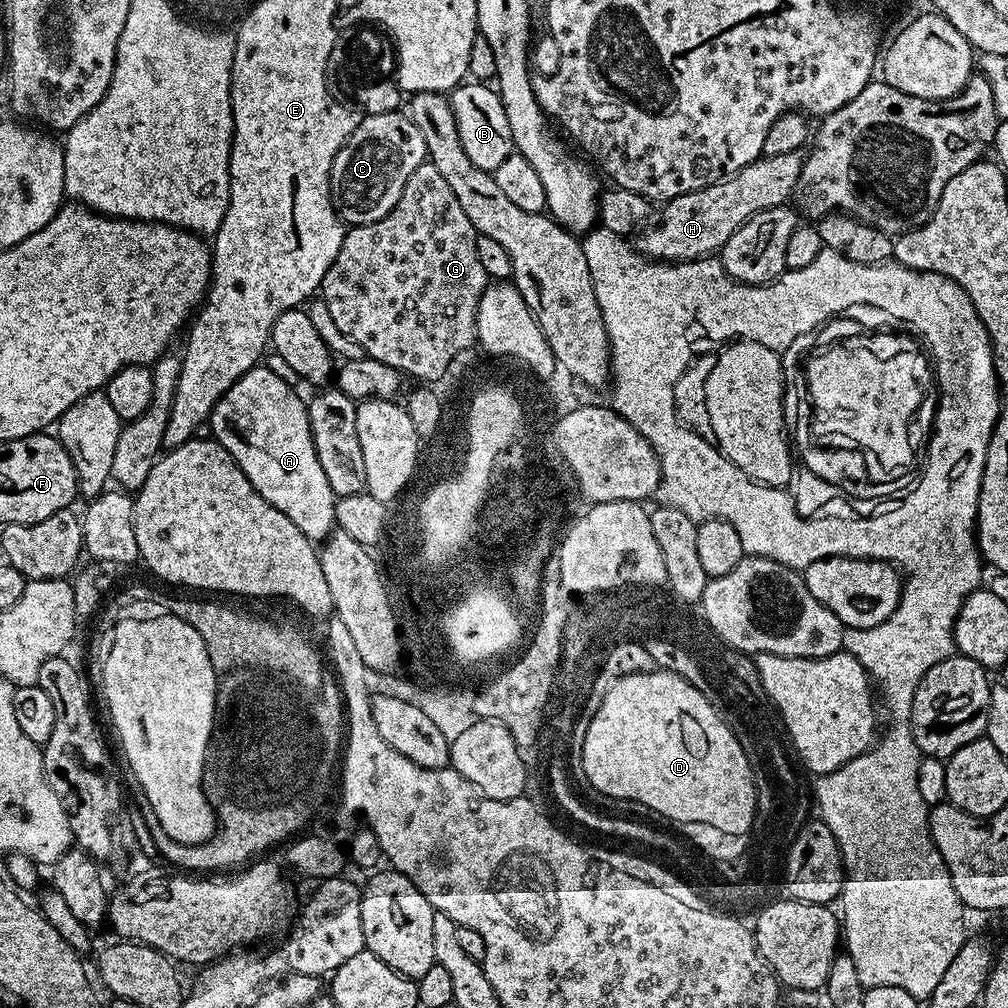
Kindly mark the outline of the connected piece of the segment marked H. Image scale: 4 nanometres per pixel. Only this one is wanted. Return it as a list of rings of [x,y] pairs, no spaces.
[[[795,151],[777,156],[761,155],[760,159],[742,166],[733,176],[714,182],[702,190],[682,194],[667,201],[660,213],[649,219],[635,233],[634,247],[649,260],[679,262],[700,260],[719,253],[734,230],[738,230],[754,214],[770,210],[793,199],[798,174],[804,165],[805,153]]]

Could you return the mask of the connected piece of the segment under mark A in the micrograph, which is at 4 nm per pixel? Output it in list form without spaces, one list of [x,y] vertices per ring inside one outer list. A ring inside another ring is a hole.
[[[257,366],[251,368],[250,371],[242,378],[238,378],[238,382],[234,382],[234,386],[230,386],[230,390],[226,390],[226,394],[222,394],[222,398],[214,406],[210,417],[211,435],[214,437],[216,443],[230,453],[234,458],[234,462],[246,474],[246,478],[258,490],[258,494],[262,494],[262,498],[266,498],[266,502],[270,502],[278,510],[282,510],[282,514],[286,514],[286,518],[290,518],[290,522],[294,522],[294,526],[298,526],[298,530],[302,530],[308,535],[309,540],[313,542],[320,542],[325,539],[333,531],[336,523],[336,501],[338,499],[335,492],[332,491],[330,482],[326,478],[326,470],[322,470],[322,462],[318,460],[318,454],[314,448],[314,438],[310,430],[310,418],[308,417],[308,405],[300,396],[279,376],[276,372],[271,372],[265,366]]]

